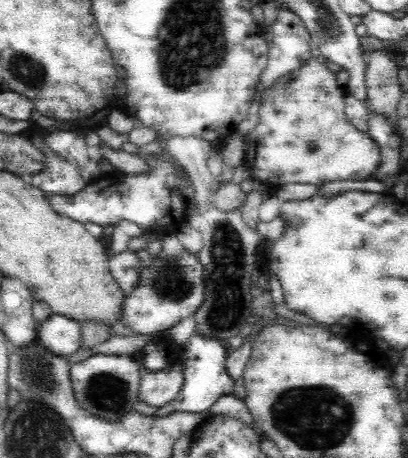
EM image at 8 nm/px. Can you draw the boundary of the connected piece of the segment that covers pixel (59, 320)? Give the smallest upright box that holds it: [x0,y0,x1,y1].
[36,314,81,356]

